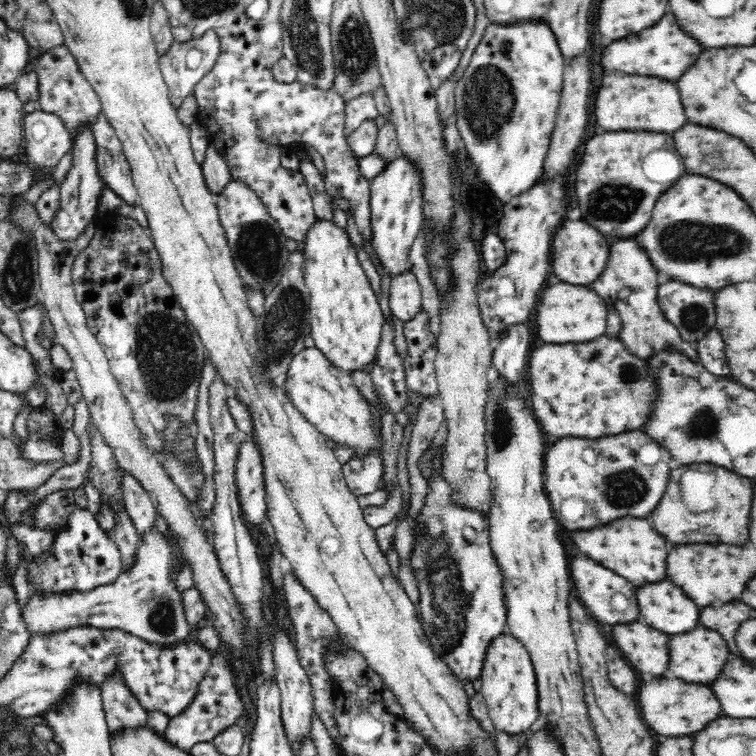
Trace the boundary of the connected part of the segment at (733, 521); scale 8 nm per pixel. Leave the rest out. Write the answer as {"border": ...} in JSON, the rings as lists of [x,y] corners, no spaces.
{"border":[[[676,465],[671,470],[671,480],[667,485],[662,502],[658,504],[654,514],[650,514],[650,520],[654,520],[654,528],[666,536],[670,544],[682,544],[682,542],[726,542],[726,544],[744,544],[748,538],[748,526],[750,526],[750,510],[754,500],[754,480],[742,478],[726,468],[718,468],[718,478],[712,489],[712,498],[716,502],[714,510],[698,514],[687,510],[686,504],[680,498],[678,481],[680,474],[686,470],[686,465]]]}

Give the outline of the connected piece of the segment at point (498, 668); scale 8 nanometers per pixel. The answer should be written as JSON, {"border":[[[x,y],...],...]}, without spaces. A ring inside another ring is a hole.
{"border":[[[509,632],[497,636],[489,644],[483,663],[482,691],[487,711],[496,732],[511,736],[526,733],[537,720],[539,714],[539,691],[535,668],[526,647]]]}

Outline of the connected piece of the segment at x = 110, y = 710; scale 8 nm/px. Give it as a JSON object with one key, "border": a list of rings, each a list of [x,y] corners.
{"border":[[[112,670],[101,684],[102,701],[111,735],[122,728],[147,725],[147,711],[126,685],[120,670]]]}

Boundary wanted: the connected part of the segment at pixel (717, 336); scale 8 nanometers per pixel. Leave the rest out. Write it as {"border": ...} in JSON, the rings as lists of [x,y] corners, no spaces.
{"border":[[[715,327],[697,342],[700,368],[716,376],[730,377],[730,367],[725,357],[725,344],[720,331]]]}

